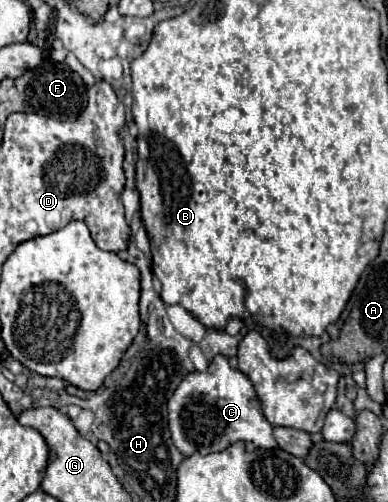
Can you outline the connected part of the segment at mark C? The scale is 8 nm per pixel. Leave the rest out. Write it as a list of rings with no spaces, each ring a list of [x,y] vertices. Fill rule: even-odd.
[[[217,355],[205,373],[189,373],[167,407],[173,443],[185,457],[191,457],[191,453],[219,453],[237,441],[243,441],[247,451],[277,447],[273,427],[261,411],[261,401],[251,381],[241,371],[231,369],[223,355]]]

